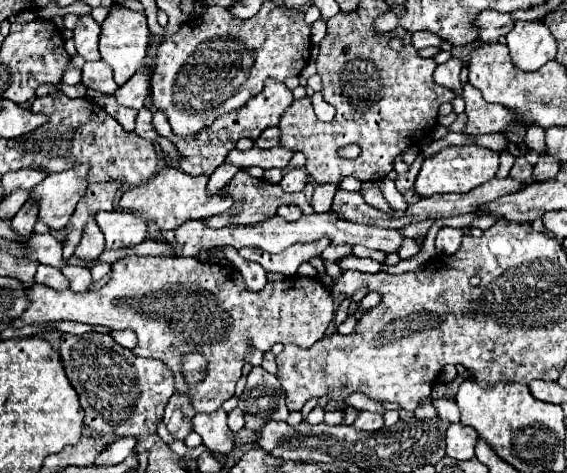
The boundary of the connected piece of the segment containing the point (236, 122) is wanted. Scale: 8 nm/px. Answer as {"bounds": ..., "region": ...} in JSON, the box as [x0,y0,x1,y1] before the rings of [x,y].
{"bounds":[152,81,294,175],"region":[[[266,81],[262,93],[258,93],[256,97],[252,97],[242,109],[218,117],[210,127],[198,131],[194,137],[174,137],[172,129],[168,125],[168,119],[166,119],[166,115],[162,111],[154,113],[152,123],[154,123],[154,129],[160,135],[168,137],[176,145],[176,149],[182,153],[182,157],[184,157],[184,161],[180,161],[180,163],[174,163],[174,161],[166,159],[168,165],[172,165],[172,167],[176,167],[176,169],[180,169],[184,173],[190,173],[190,175],[212,175],[214,169],[224,163],[226,153],[230,149],[234,149],[234,145],[236,145],[238,139],[242,139],[242,137],[256,139],[266,127],[276,127],[280,123],[280,119],[282,119],[282,113],[292,105],[292,101],[294,101],[292,91],[286,89],[284,83]]]}

